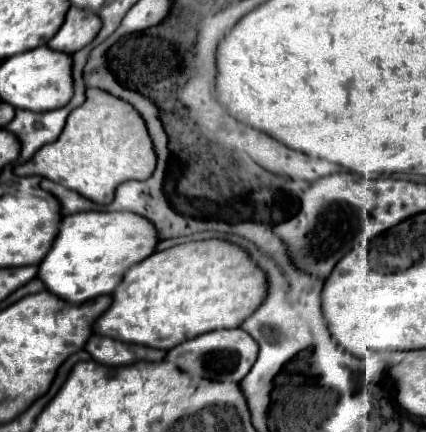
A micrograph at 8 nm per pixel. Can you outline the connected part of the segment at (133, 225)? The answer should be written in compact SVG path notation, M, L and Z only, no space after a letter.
M88 211L66 215L60 221L60 229L48 253L38 263L36 279L40 279L46 291L54 297L68 303L84 303L112 293L126 269L152 255L156 243L154 227L136 213Z

